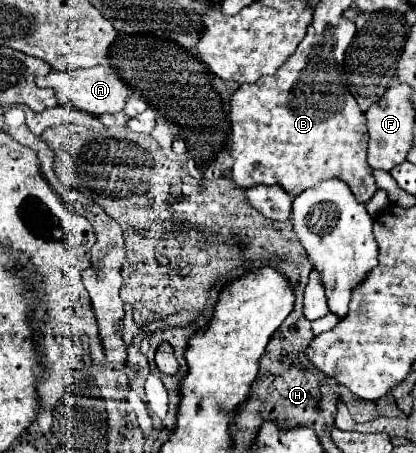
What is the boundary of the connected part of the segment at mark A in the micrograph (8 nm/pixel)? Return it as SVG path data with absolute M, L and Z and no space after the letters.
M95 66L89 70L73 70L73 72L51 72L47 76L37 78L37 86L53 88L59 96L59 104L71 104L83 112L89 112L93 116L99 114L115 114L123 110L127 98L131 96L131 90L123 84L123 80L113 72L109 66Z

